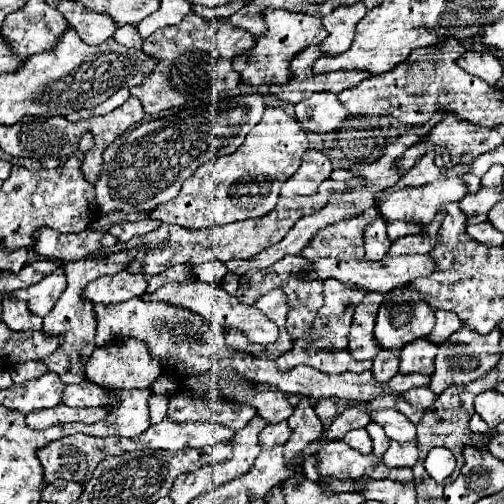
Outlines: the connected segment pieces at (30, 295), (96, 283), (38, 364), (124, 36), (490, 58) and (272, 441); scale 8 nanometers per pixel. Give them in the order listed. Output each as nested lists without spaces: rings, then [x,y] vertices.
[[[58,267],[54,273],[46,275],[42,281],[26,289],[18,289],[12,295],[12,299],[28,301],[32,313],[36,313],[38,317],[46,317],[54,307],[56,299],[62,295],[62,289],[66,289],[66,271],[64,267]]]
[[[128,271],[106,275],[94,279],[90,285],[84,289],[84,297],[92,303],[118,303],[118,301],[128,301],[132,297],[144,295],[146,291],[146,279],[142,273],[134,275]]]
[[[28,361],[28,363],[22,363],[22,365],[16,365],[14,371],[12,371],[12,381],[14,383],[24,383],[28,379],[36,379],[40,377],[42,373],[46,373],[46,363],[44,361]]]
[[[124,25],[112,35],[118,43],[128,47],[142,47],[142,37],[138,35],[138,29],[134,25]]]
[[[484,49],[484,51],[466,51],[466,53],[462,53],[462,57],[456,63],[466,73],[484,79],[488,85],[498,83],[498,79],[502,77],[502,63],[500,63],[500,59],[494,57],[488,49]]]
[[[280,421],[278,425],[266,425],[260,431],[260,445],[264,449],[272,449],[278,443],[286,443],[286,437],[290,437],[290,427],[286,421]]]

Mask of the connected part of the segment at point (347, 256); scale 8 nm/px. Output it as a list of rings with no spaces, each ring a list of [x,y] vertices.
[[[372,207],[358,217],[334,223],[324,227],[314,235],[302,255],[310,261],[332,257],[338,261],[364,259],[364,227],[378,217],[378,211]]]

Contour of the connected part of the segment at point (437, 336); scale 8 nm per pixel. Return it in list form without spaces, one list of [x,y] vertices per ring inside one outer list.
[[[436,311],[436,325],[432,329],[432,333],[428,335],[428,339],[432,343],[442,343],[446,341],[454,331],[458,331],[462,327],[462,321],[458,321],[458,317],[454,317],[454,313],[450,311]]]

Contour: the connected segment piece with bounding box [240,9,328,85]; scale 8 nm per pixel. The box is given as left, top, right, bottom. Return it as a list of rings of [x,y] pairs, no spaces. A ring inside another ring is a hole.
[[[264,9],[264,19],[268,23],[268,33],[264,37],[256,39],[254,49],[250,49],[248,55],[242,55],[242,81],[250,85],[272,85],[272,83],[286,83],[290,81],[290,61],[308,45],[320,45],[328,31],[324,29],[322,21],[318,17],[308,17],[300,13],[290,13],[284,9]]]

